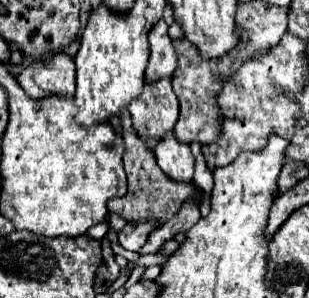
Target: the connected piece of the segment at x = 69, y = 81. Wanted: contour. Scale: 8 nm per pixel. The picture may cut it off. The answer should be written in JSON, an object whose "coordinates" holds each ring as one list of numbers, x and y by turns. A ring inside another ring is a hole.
{"coordinates":[[64,51,52,53,52,57,28,65,16,79,32,99,40,99,48,95,72,97,76,87,74,59]]}

